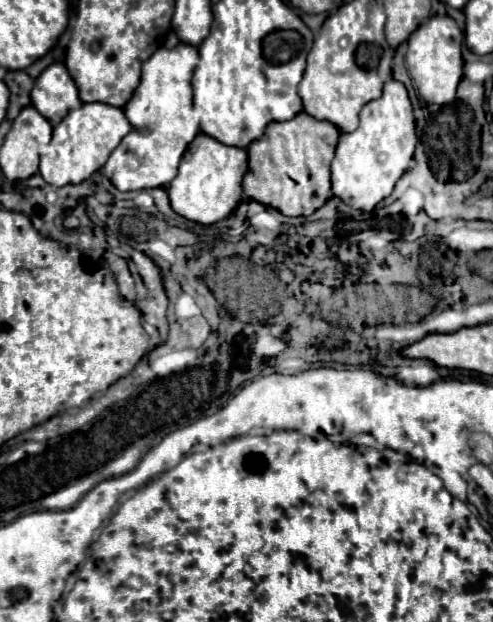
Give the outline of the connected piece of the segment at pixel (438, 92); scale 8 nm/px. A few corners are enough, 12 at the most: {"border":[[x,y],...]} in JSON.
{"border":[[431,16],[409,38],[419,96],[451,104],[463,76],[463,32]]}

